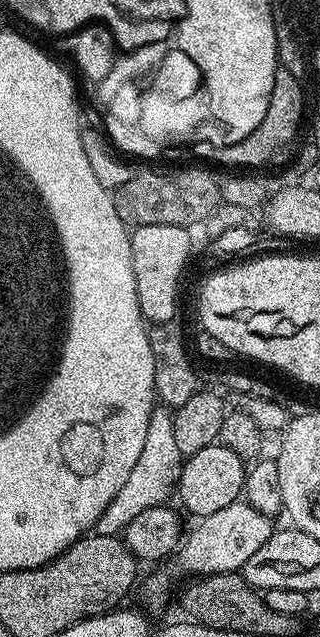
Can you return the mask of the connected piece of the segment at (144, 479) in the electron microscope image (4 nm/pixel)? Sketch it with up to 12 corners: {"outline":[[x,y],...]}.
{"outline":[[154,409],[143,452],[96,533],[170,501],[183,456],[168,409]]}

